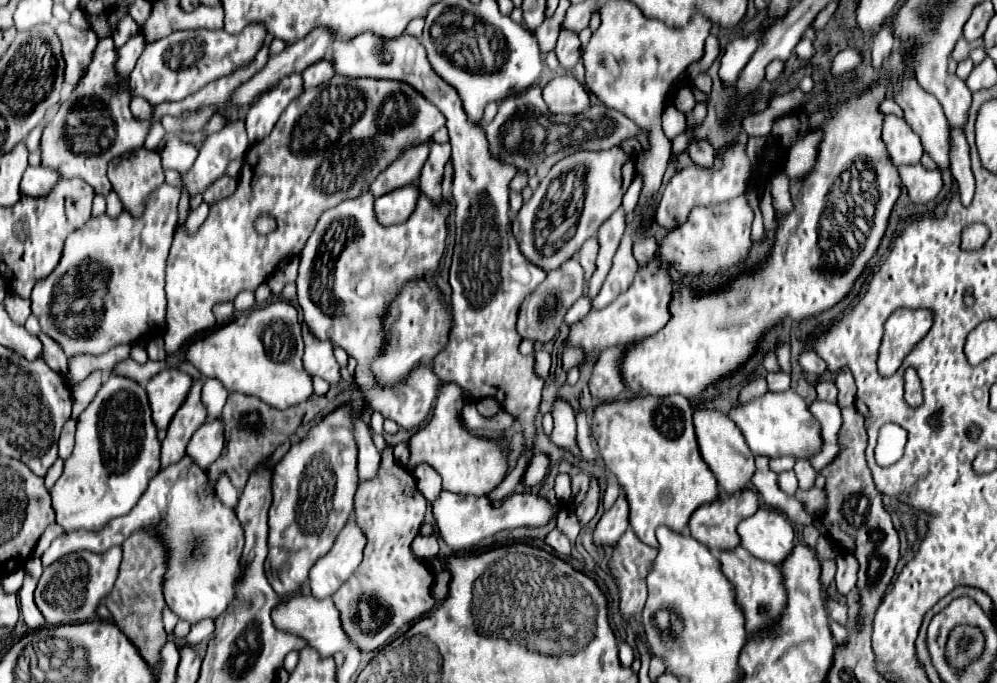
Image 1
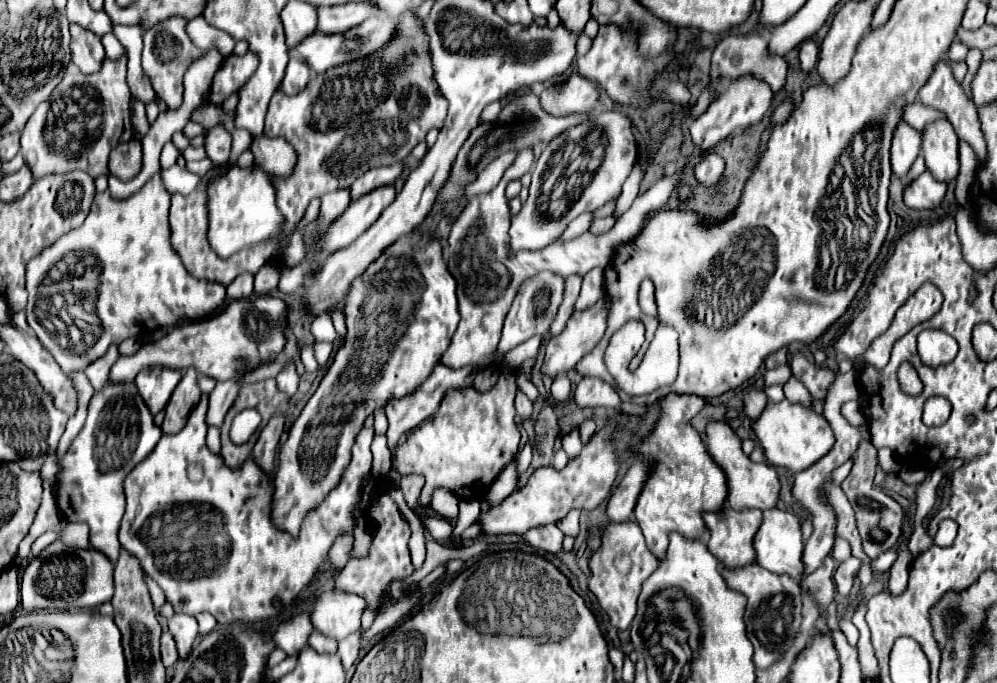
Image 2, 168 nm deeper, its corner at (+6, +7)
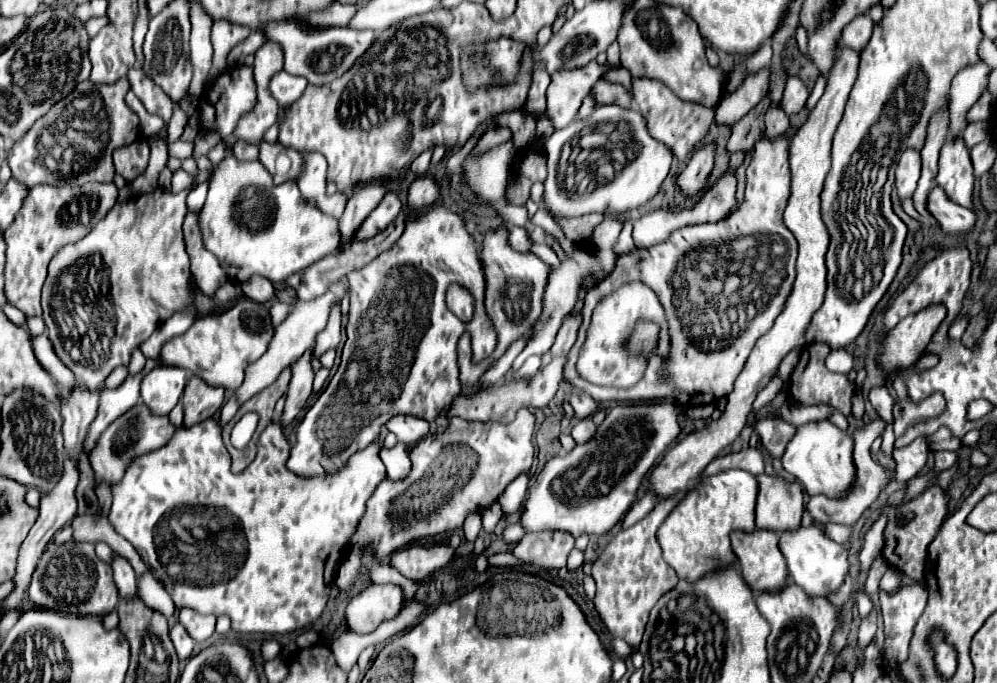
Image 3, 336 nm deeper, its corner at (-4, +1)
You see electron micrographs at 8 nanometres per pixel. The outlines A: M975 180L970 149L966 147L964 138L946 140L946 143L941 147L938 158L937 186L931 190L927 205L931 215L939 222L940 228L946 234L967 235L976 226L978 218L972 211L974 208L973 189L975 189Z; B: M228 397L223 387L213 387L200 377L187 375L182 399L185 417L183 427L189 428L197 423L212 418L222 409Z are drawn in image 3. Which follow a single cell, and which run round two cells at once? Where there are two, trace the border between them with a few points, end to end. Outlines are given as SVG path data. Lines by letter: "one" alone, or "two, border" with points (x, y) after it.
A: two, border (937, 186), (952, 201), (972, 209)
B: one

